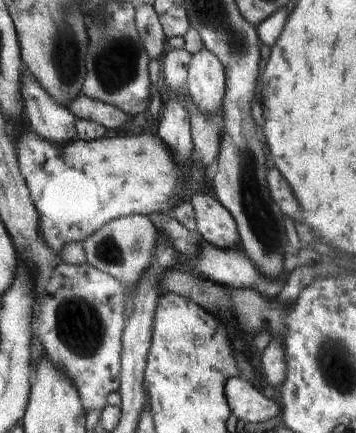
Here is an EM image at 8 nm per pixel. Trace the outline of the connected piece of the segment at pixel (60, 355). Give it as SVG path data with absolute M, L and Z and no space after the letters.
M60 262L54 268L42 311L39 312L39 338L45 344L47 356L70 377L71 384L78 389L87 414L92 410L103 410L108 405L110 396L121 390L122 335L126 328L122 317L124 290L127 288L122 286L121 281L87 262L80 265Z

